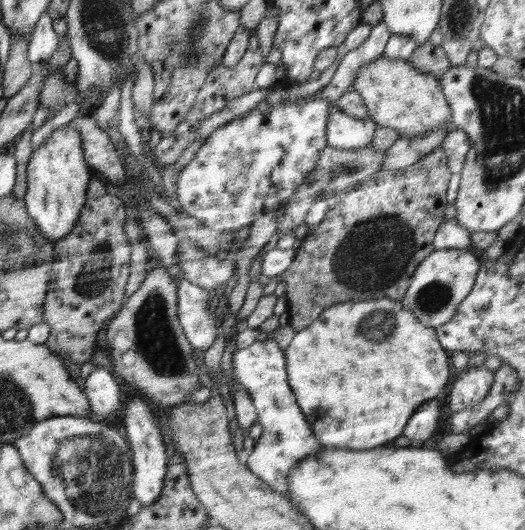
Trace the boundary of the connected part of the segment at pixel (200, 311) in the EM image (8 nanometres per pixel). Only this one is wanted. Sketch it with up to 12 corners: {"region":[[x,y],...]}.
{"region":[[175,257],[179,326],[194,348],[205,351],[221,330],[208,312],[212,293],[191,284]]}

